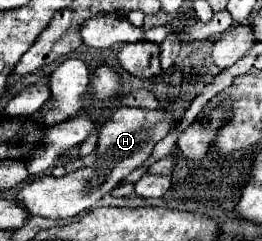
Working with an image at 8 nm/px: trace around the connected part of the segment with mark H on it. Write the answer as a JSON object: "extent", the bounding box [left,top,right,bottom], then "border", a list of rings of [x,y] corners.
{"extent":[18,107,176,219],"border":[[[120,107],[102,127],[94,165],[80,171],[70,171],[60,179],[52,175],[42,175],[36,177],[34,181],[26,181],[26,185],[18,193],[18,203],[32,217],[44,217],[44,219],[70,219],[86,209],[92,209],[98,199],[110,193],[126,175],[130,175],[146,161],[146,157],[152,153],[152,147],[160,139],[164,139],[164,135],[174,127],[174,121],[176,117],[170,111]]]}

